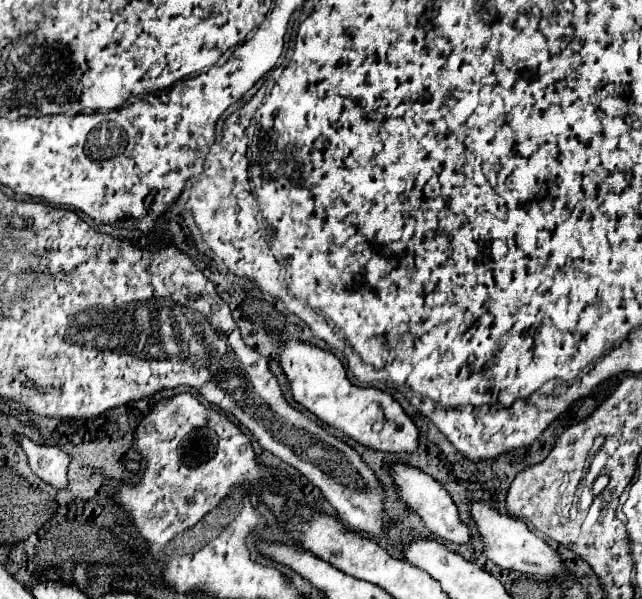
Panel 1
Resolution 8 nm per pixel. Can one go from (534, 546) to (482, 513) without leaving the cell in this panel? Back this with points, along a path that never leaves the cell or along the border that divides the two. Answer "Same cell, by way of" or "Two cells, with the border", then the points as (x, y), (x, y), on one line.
Same cell, by way of (532, 541)

